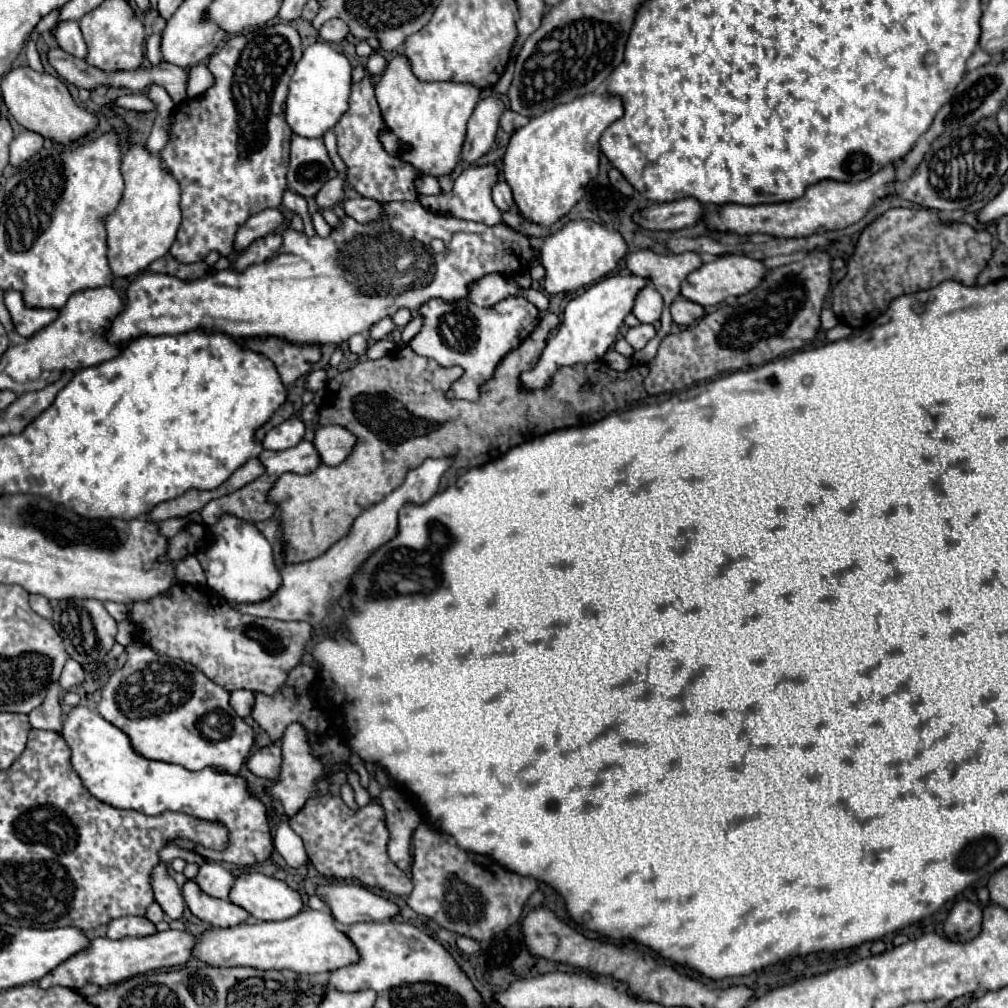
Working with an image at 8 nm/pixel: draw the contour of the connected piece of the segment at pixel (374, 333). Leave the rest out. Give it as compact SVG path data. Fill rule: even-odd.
M386 316L386 318L380 320L378 324L374 324L368 334L370 334L374 340L382 340L382 338L388 338L392 330L396 330L396 324L394 324L394 320L392 320L390 316Z

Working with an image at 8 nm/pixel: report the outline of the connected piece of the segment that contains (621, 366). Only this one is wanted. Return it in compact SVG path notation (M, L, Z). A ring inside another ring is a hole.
M608 350L606 356L604 356L604 360L608 362L610 368L614 368L618 372L624 372L624 370L628 370L632 366L632 360L626 358L626 356L622 356L622 354L618 354L616 350Z

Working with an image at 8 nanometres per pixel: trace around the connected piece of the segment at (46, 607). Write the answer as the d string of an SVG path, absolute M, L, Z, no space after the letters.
M30 594L30 608L32 608L36 614L40 614L40 616L50 618L52 606L50 606L50 602L48 602L46 598L42 598L42 596L38 596L38 594Z

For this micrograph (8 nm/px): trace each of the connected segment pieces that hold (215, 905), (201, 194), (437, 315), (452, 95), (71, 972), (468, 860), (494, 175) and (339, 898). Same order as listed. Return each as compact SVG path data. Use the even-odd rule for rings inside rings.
M192 880L184 884L184 900L194 916L198 916L204 922L210 922L216 928L238 926L248 920L248 912L244 908L228 900L216 900L216 898L210 898L208 894L202 894L202 890L198 890L196 882Z
M276 24L276 26L264 26L264 28L256 28L252 32L246 32L244 34L236 34L232 36L216 54L210 56L208 60L208 68L212 70L212 74L216 76L216 84L200 98L192 100L192 102L182 102L176 110L174 110L174 124L172 124L172 140L170 144L164 146L164 150L160 152L160 158L162 158L162 166L166 170L170 170L178 182L180 182L180 190L182 190L182 198L180 198L180 208L182 208L182 226L178 230L178 236L170 248L170 254L178 260L178 262L202 262L204 256L212 250L220 252L222 256L228 256L234 252L234 236L236 236L236 230L252 216L252 214L258 214L266 208L278 208L282 204L282 194L286 190L286 172L288 172L288 164L290 164L290 138L292 138L292 130L290 126L286 124L286 116L284 116L284 106L286 106L286 96L288 96L288 82L294 74L294 68L298 64L302 56L302 46L300 46L300 36L298 32L290 26L290 24ZM186 106L196 106L200 108L202 112L198 112L198 116L190 116L186 114Z
M508 296L490 308L474 306L466 298L454 302L432 298L420 308L420 314L424 316L424 326L410 340L410 348L414 352L424 352L426 358L442 360L442 364L462 366L464 376L450 386L446 396L464 400L478 400L478 390L482 382L492 376L498 362L512 348L520 346L520 342L538 326L542 318L540 310L524 296Z
M394 56L376 84L378 106L388 126L382 144L390 154L398 154L398 142L410 142L406 158L418 172L436 178L452 174L466 140L466 122L480 100L480 92L468 82L422 82L414 76L408 56Z
M180 930L156 932L152 936L142 936L142 938L126 936L122 940L110 940L110 938L98 936L98 938L90 940L88 948L76 952L66 962L56 966L38 984L42 988L66 986L66 988L72 988L72 990L80 990L86 984L96 984L100 988L106 988L110 984L118 984L126 978L132 978L134 974L144 974L144 972L150 972L150 970L184 964L188 958L192 958L194 942L196 942L194 936L190 936L188 932L180 932Z
M420 824L416 828L412 842L414 842L414 858L412 858L414 890L408 896L408 906L414 912L432 918L438 926L452 930L460 936L468 936L474 940L488 940L494 934L504 932L506 928L510 928L512 924L518 922L526 900L538 888L538 882L534 878L526 878L526 876L518 876L514 872L508 872L488 856L460 850L446 834L432 830L428 824Z
M492 164L486 166L468 166L456 180L454 180L454 188L448 194L440 194L440 196L418 196L418 202L436 214L450 214L454 218L462 218L462 220L474 220L474 222L482 222L486 226L496 226L502 224L502 212L498 210L498 206L492 202L492 188L498 182L498 168Z
M356 884L316 886L316 896L320 896L330 906L332 918L344 926L362 920L384 922L398 914L398 906L394 902Z

